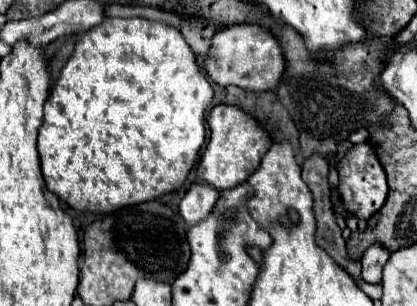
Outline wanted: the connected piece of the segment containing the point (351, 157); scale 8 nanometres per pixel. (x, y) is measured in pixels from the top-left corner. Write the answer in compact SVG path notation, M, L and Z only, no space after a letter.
M369 142L363 144L355 144L351 146L345 156L339 162L339 190L341 190L341 198L347 206L347 210L363 220L371 218L385 202L387 198L387 178L385 178L385 170L379 164L377 156L373 154L373 148L369 146Z

